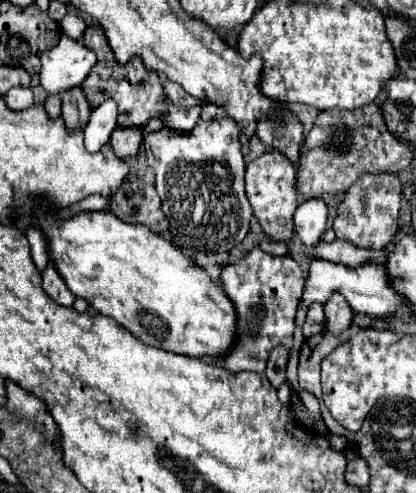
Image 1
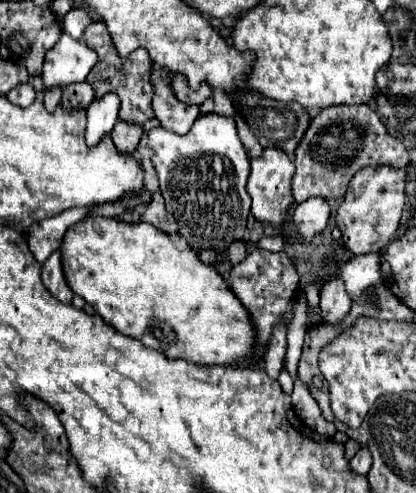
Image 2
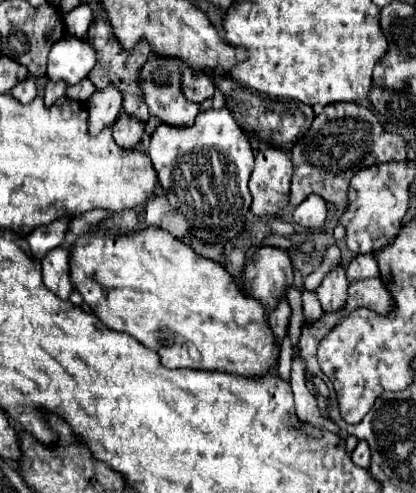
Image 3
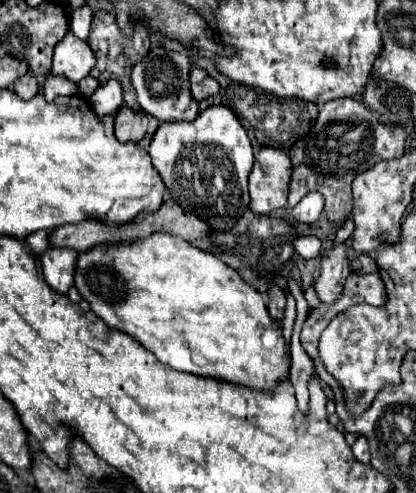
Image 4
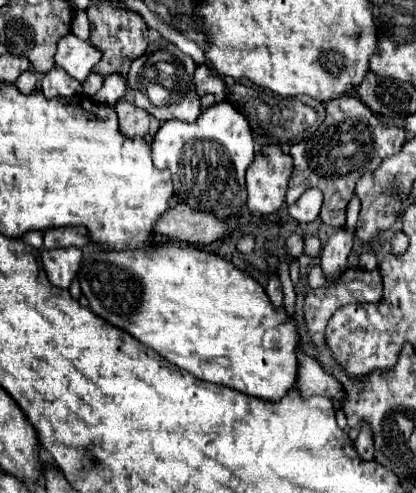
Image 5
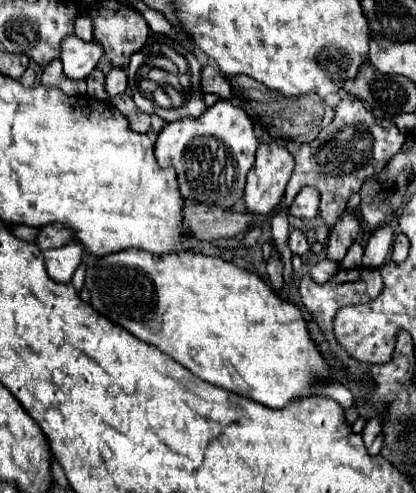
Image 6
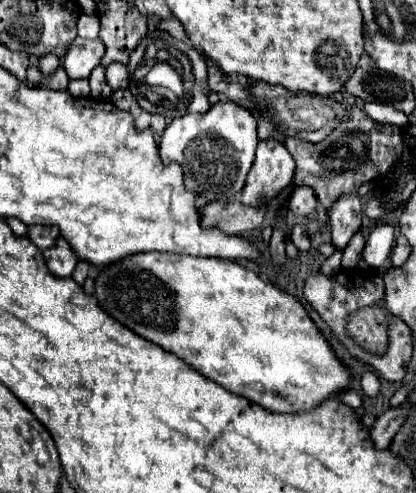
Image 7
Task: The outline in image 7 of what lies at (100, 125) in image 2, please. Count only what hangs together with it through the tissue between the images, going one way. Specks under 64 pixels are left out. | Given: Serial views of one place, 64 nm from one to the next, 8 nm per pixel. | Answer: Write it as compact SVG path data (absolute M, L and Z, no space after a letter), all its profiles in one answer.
M110 64L106 68L106 82L112 88L112 92L128 88L128 70L126 70L126 66L124 64Z

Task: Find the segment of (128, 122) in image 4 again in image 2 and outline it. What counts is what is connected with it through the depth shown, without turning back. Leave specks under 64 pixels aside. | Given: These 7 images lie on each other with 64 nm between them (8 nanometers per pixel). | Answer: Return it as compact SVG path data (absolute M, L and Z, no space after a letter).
M118 120L114 130L110 132L110 138L112 138L112 142L114 142L114 146L116 146L116 150L120 154L128 154L130 156L130 154L136 152L138 142L142 138L142 132L144 132L142 126L138 126L138 124L124 124L122 120Z

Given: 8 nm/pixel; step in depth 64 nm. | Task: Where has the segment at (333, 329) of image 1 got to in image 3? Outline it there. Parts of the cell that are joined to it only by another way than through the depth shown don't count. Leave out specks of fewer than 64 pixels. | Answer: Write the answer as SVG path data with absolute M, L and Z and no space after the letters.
M336 266L320 284L316 290L316 296L322 304L324 312L338 312L346 306L348 298L348 280L344 276L344 268Z

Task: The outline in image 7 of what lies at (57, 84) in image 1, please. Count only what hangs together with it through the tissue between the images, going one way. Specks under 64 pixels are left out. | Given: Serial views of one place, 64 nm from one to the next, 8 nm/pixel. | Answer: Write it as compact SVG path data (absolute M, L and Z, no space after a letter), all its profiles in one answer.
M74 38L68 46L68 52L64 56L64 70L68 78L88 78L92 68L100 64L104 56L104 44L100 40L86 40L86 38Z

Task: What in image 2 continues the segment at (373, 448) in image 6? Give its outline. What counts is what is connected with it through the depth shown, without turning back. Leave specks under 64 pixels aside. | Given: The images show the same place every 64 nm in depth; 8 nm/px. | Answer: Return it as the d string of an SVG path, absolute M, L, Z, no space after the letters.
M360 448L356 452L356 456L352 458L352 472L360 474L360 476L368 476L368 472L372 465L372 457L369 450Z

